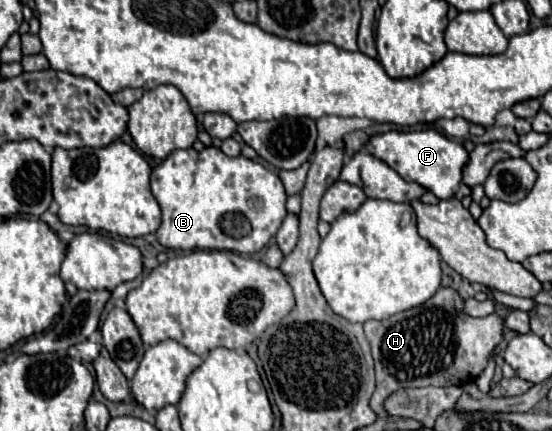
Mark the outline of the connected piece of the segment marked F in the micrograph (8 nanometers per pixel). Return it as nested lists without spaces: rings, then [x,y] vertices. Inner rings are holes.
[[[434,128],[428,130],[414,130],[414,132],[386,132],[380,136],[370,138],[368,142],[368,152],[386,162],[392,170],[396,170],[406,182],[416,182],[430,190],[438,200],[452,198],[462,184],[462,170],[470,162],[470,156],[466,148],[450,140],[448,136],[440,134]]]

